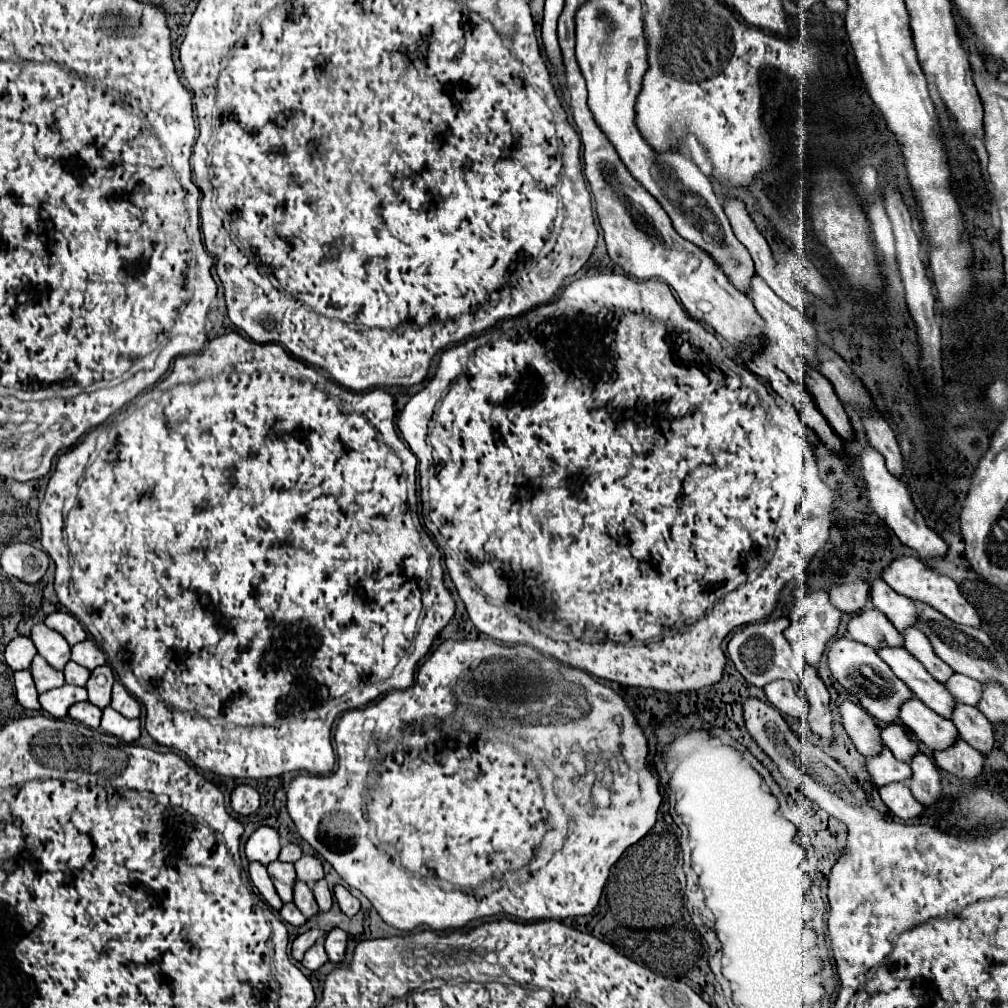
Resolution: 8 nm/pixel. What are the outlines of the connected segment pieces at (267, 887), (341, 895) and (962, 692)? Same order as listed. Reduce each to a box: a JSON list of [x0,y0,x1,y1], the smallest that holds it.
[[250,861,282,911],[334,885,360,917],[946,673,982,705]]

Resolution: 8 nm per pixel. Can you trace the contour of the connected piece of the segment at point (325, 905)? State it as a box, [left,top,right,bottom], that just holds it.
[312,879,332,911]

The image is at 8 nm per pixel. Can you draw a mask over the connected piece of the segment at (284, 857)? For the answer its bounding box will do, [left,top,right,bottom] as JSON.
[280,843,302,863]

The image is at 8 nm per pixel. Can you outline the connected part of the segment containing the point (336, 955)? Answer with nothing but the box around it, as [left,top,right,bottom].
[326,927,348,963]

